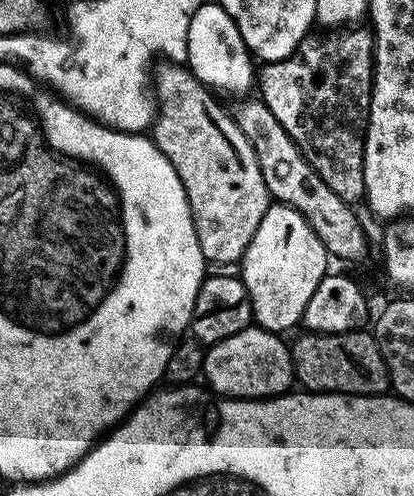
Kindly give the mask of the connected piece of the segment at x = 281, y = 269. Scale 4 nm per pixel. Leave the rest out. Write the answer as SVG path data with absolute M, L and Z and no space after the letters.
M270 205L239 263L239 277L249 293L256 325L274 332L298 325L304 319L307 300L315 296L315 288L330 269L329 262L330 255L304 214L294 206Z

